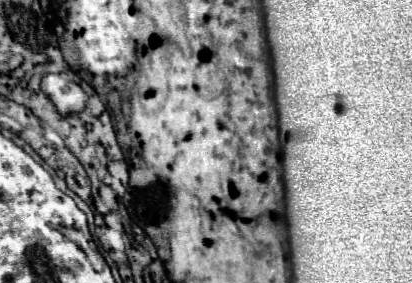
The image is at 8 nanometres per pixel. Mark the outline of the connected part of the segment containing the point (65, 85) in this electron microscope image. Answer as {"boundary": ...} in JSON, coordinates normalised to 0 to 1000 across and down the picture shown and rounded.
{"boundary":[[[114,261],[100,297],[148,403],[197,396],[206,382],[211,332],[177,283],[163,283],[148,261]]]}

